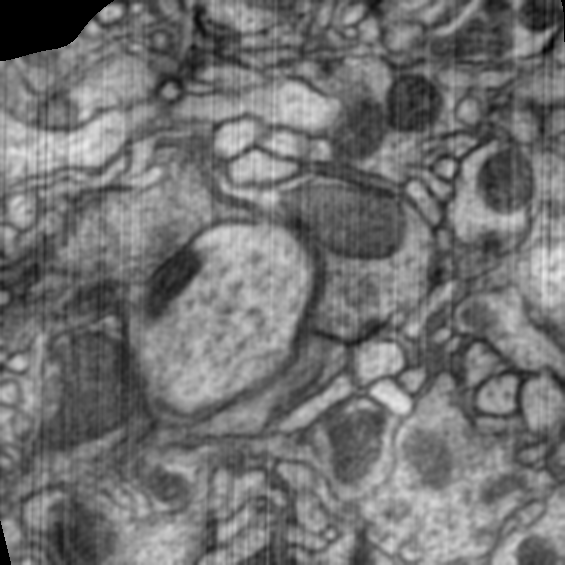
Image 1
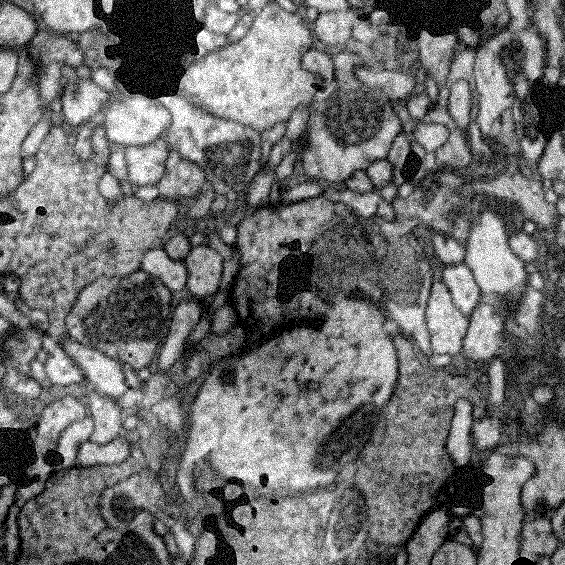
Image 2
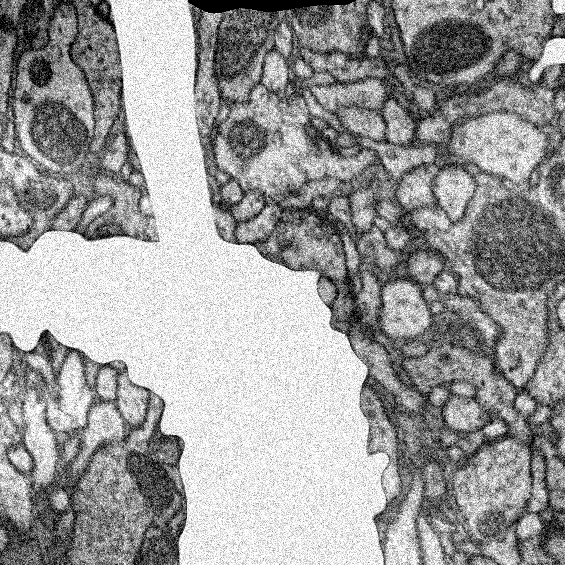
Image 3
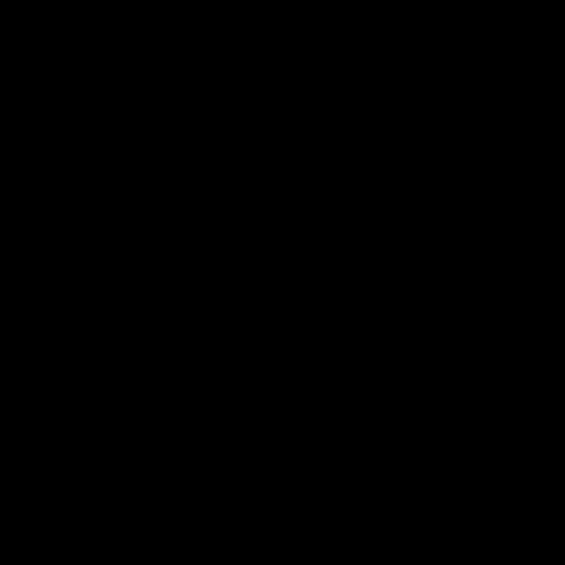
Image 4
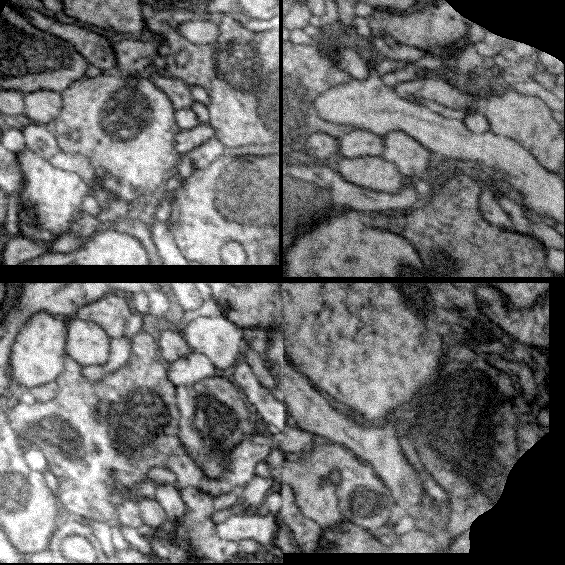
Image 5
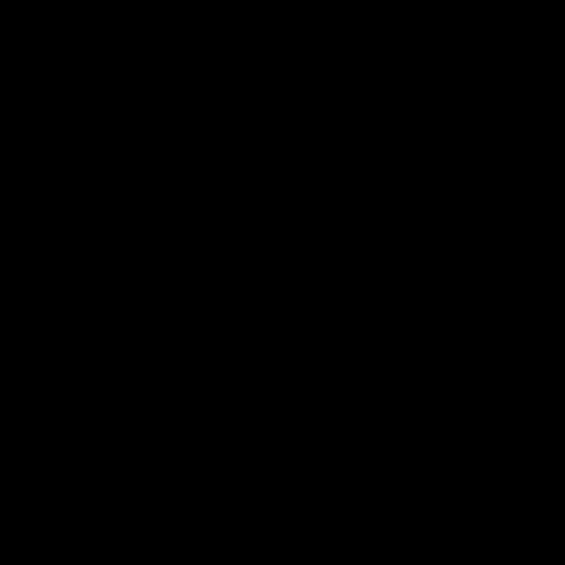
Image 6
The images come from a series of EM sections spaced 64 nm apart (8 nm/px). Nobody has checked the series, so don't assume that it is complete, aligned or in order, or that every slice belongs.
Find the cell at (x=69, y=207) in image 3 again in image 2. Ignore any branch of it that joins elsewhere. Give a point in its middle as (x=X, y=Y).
(x=555, y=165)

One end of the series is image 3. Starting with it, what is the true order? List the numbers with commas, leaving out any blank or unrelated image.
3, 5, 1, 2

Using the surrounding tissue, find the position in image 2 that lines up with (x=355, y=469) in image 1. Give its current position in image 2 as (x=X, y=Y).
(x=102, y=318)

